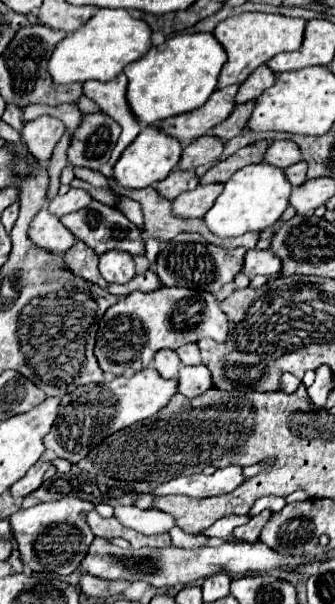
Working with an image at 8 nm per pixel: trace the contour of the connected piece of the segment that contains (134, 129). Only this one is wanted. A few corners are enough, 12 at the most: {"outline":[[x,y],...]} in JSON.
{"outline":[[126,75],[86,81],[82,91],[110,115],[122,135],[110,169],[136,139],[140,125],[126,103]]}

